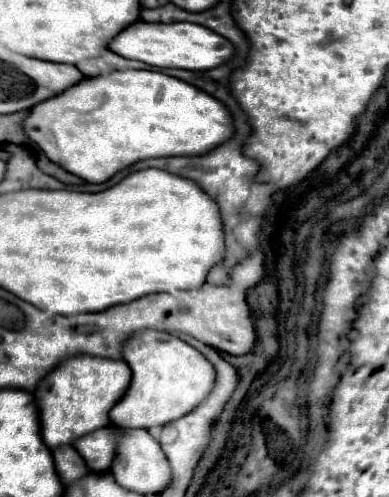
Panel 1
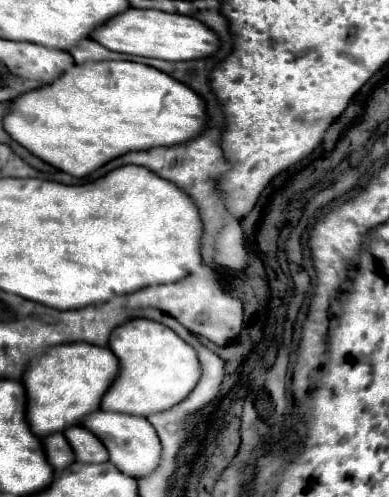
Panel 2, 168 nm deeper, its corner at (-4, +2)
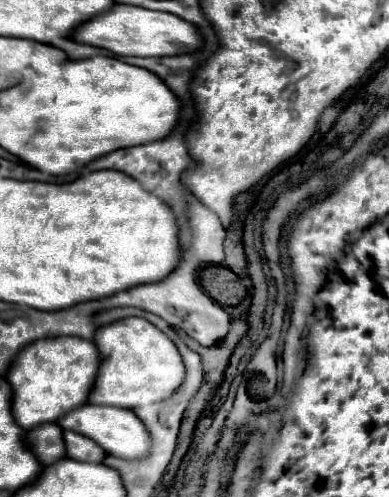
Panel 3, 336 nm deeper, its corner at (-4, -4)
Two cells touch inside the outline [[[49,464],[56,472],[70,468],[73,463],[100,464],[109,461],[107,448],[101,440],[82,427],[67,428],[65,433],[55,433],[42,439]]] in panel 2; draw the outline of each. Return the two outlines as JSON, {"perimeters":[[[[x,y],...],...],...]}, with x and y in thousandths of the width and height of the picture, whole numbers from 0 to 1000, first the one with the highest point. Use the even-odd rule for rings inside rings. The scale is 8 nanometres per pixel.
{"perimeters":[[[[211,855],[172,861],[165,877],[172,879],[185,909],[193,911],[195,930],[257,934],[280,928],[275,901],[267,901],[267,893],[239,869]]],[[[165,871],[121,877],[118,883],[108,883],[108,893],[113,893],[121,928],[144,950],[180,942],[188,932],[195,932],[193,911],[185,909]]]]}

